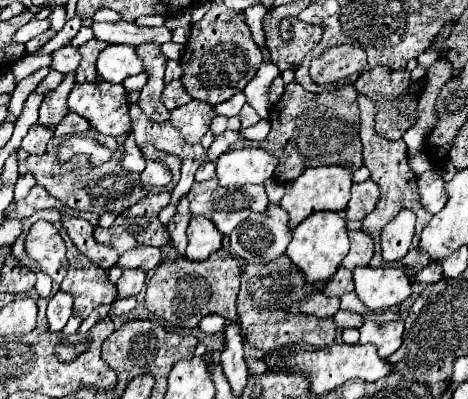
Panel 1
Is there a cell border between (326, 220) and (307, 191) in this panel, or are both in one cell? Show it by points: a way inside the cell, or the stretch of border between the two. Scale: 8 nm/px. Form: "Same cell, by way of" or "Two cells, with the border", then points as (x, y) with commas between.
Two cells, with the border (291, 230), (294, 230), (304, 219), (318, 211), (339, 211), (342, 213)

